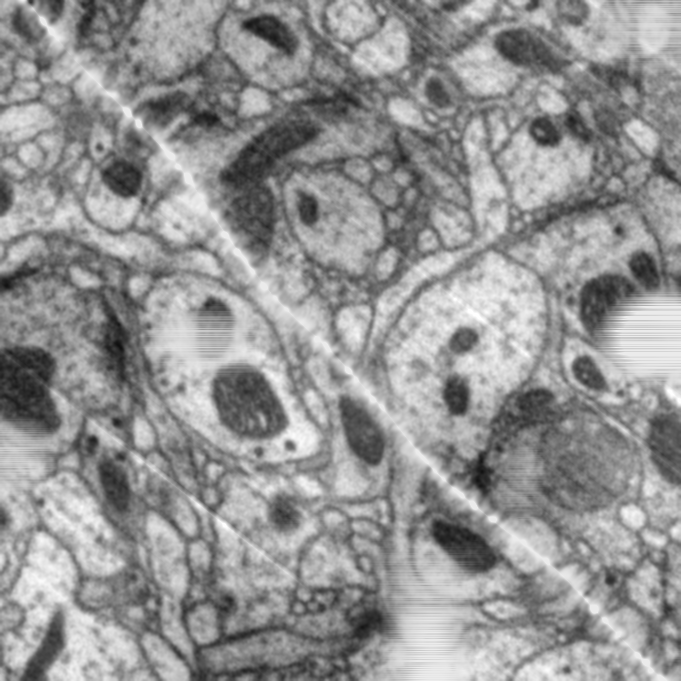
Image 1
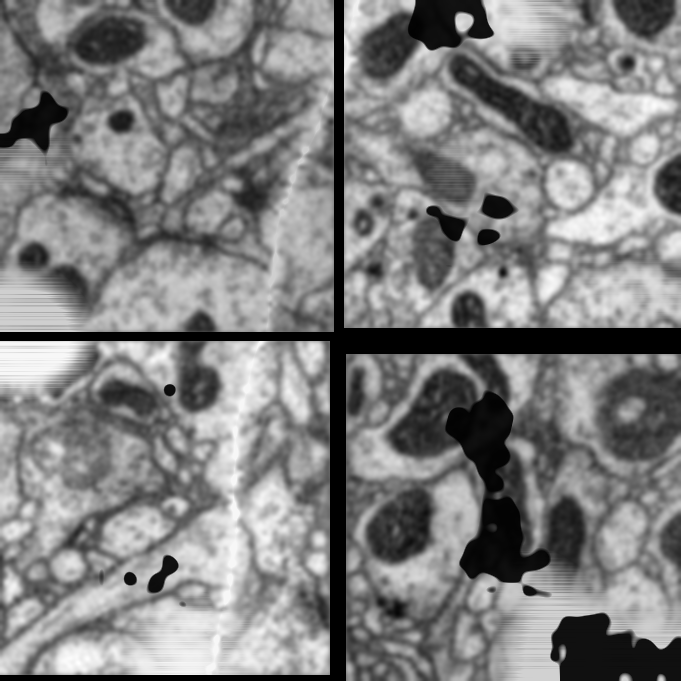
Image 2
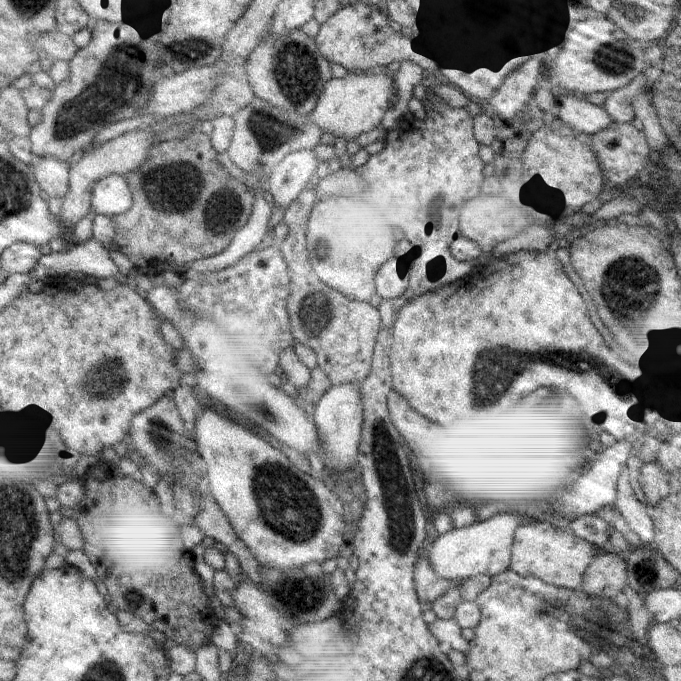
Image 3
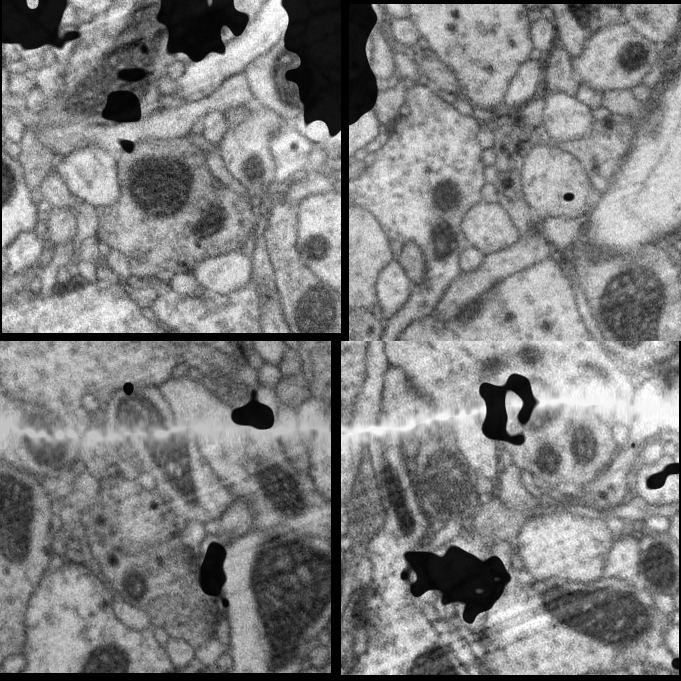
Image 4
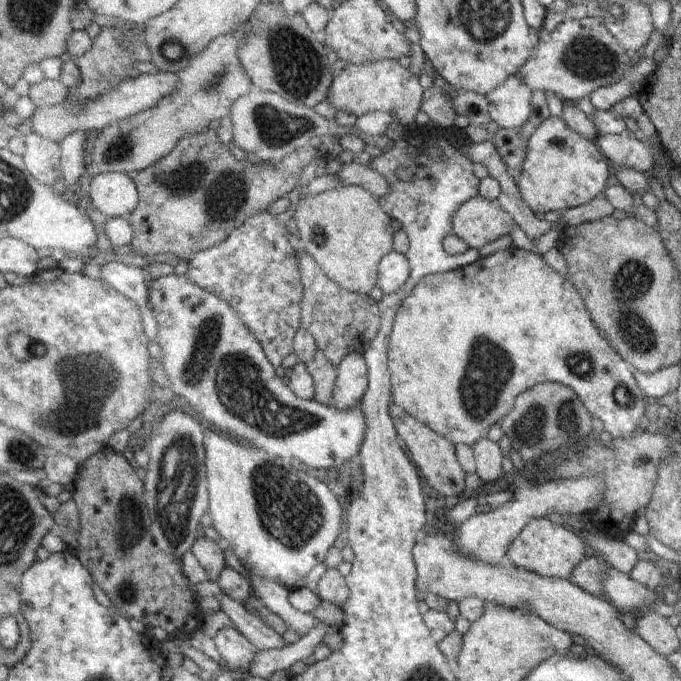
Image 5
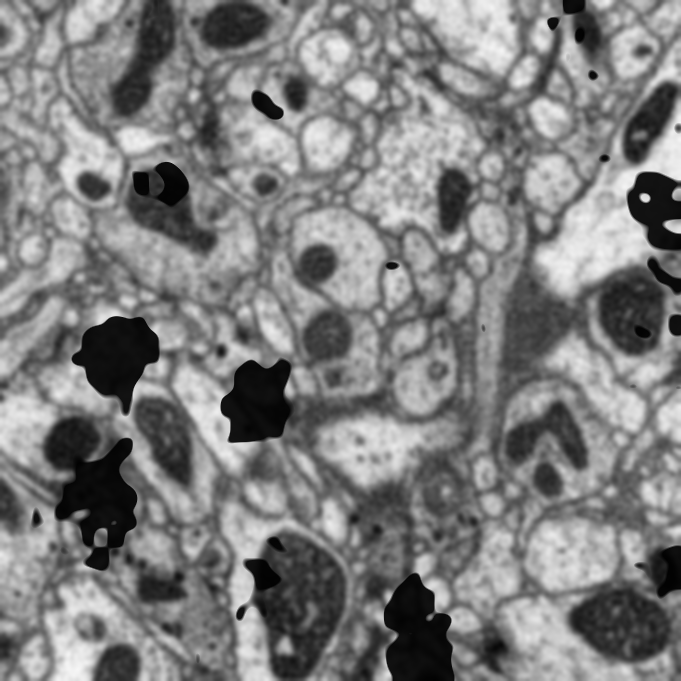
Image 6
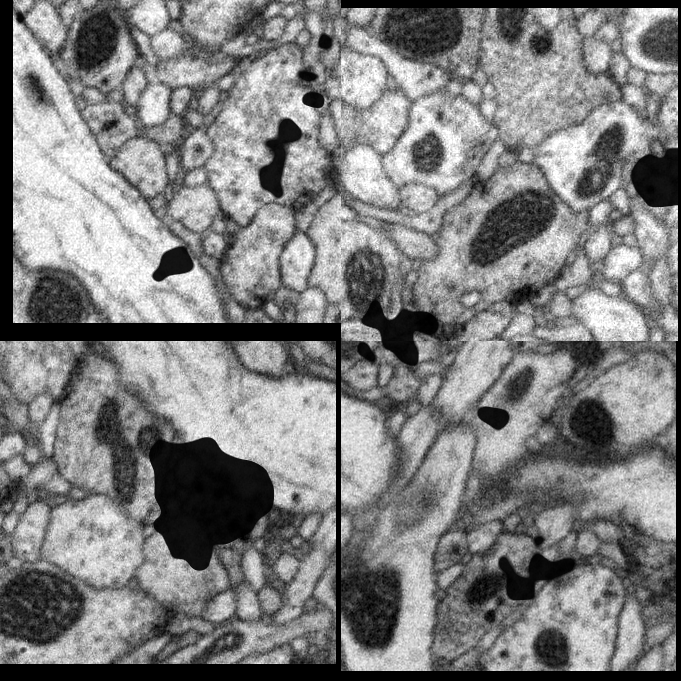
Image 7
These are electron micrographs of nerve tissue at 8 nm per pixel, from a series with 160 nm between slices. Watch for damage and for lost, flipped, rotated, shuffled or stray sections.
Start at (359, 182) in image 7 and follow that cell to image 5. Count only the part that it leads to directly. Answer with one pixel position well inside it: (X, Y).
(384, 86)

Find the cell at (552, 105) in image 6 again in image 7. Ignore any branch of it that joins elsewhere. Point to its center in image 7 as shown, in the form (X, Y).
(152, 108)

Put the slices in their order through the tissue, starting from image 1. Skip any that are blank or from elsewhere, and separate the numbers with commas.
1, 2, 5, 3, 4, 6, 7

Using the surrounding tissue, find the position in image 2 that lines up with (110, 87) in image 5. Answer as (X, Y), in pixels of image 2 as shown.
(571, 82)

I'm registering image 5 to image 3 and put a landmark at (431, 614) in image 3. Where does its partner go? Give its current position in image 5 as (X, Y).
(431, 614)

